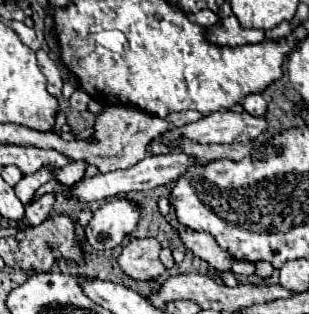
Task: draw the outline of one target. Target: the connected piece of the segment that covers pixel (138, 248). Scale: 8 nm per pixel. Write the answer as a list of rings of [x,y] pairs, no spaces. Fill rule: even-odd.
[[[136,238],[124,246],[122,254],[118,256],[120,268],[134,280],[150,280],[160,278],[166,268],[158,258],[160,244],[156,238]]]

